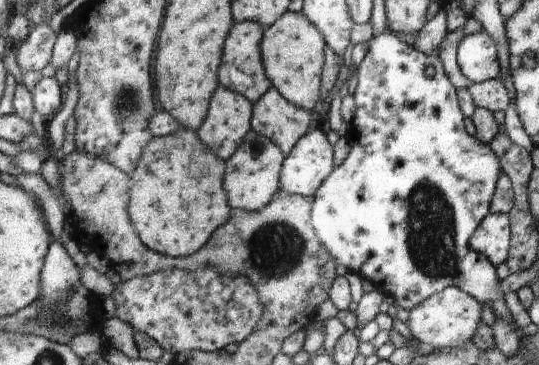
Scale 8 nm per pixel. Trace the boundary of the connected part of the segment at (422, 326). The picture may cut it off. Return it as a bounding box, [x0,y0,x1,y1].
[406,287,482,349]

